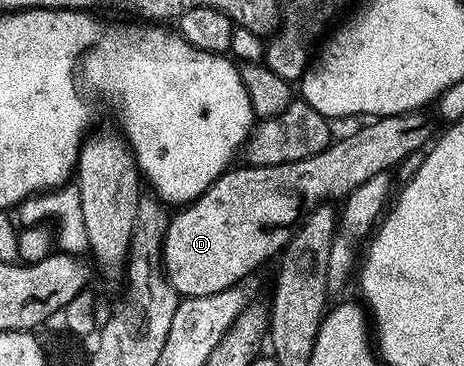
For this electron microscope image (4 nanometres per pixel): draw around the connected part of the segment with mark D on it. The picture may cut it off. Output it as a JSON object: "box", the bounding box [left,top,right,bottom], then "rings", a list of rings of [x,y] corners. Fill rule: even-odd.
{"box":[164,110,430,297],"rings":[[[424,110],[408,111],[405,115],[386,115],[384,117],[377,117],[372,120],[373,123],[370,127],[365,127],[362,131],[357,131],[354,135],[349,135],[346,139],[330,142],[329,146],[324,147],[319,153],[315,153],[311,157],[306,159],[300,159],[299,161],[291,161],[290,163],[280,163],[274,167],[258,167],[256,165],[244,165],[236,171],[236,169],[230,169],[221,175],[213,184],[206,189],[206,191],[194,199],[192,203],[184,204],[180,208],[181,211],[178,215],[174,214],[169,220],[169,228],[166,231],[165,244],[164,244],[164,272],[166,278],[169,279],[169,283],[178,292],[181,297],[196,297],[198,295],[214,295],[220,291],[225,291],[229,287],[238,286],[242,282],[241,279],[244,275],[252,273],[256,267],[261,267],[269,258],[276,256],[278,253],[285,250],[285,246],[288,245],[289,239],[293,236],[295,228],[300,224],[303,216],[306,214],[307,209],[314,207],[320,207],[326,201],[333,201],[333,198],[344,197],[350,195],[355,188],[359,185],[363,185],[363,181],[367,181],[371,177],[388,172],[388,167],[393,167],[396,163],[404,161],[408,155],[413,155],[421,146],[424,148],[426,144],[430,142],[429,139],[429,119],[425,116]]]}

